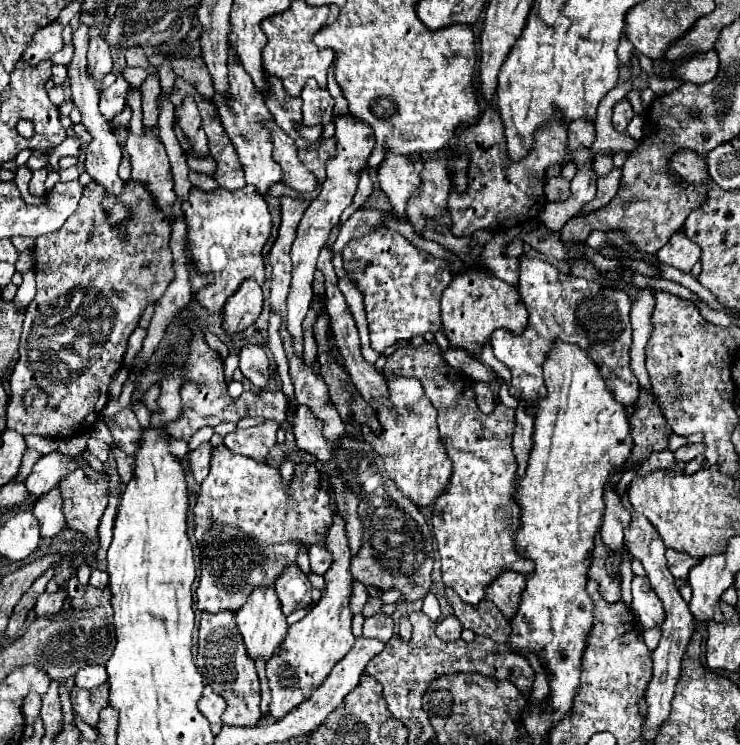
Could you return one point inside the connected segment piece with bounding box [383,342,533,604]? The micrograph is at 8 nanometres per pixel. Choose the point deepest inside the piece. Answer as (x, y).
(474, 519)

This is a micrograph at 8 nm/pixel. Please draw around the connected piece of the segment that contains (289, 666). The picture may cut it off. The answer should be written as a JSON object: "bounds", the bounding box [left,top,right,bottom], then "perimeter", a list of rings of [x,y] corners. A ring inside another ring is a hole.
{"bounds":[267,496,355,720],"perimeter":[[[331,496],[331,510],[333,510],[333,524],[327,530],[325,536],[325,548],[333,556],[331,568],[325,572],[325,588],[319,598],[319,602],[313,604],[313,608],[307,612],[305,618],[291,624],[287,630],[287,636],[283,644],[279,646],[279,652],[267,662],[267,678],[271,688],[271,704],[269,712],[277,720],[283,718],[287,712],[291,712],[295,706],[299,706],[309,692],[313,692],[331,672],[331,668],[353,648],[355,636],[351,632],[351,588],[353,588],[353,576],[349,570],[351,564],[351,548],[347,548],[347,532],[343,524],[343,518],[339,516],[339,510],[335,508],[335,496]]]}

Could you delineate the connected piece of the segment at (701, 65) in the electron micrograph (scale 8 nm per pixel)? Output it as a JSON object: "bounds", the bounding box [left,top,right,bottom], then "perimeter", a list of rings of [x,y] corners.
{"bounds":[677,50,719,84],"perimeter":[[[711,50],[685,60],[685,64],[677,68],[677,78],[681,78],[683,82],[705,84],[711,82],[717,72],[719,72],[719,56],[715,50]]]}

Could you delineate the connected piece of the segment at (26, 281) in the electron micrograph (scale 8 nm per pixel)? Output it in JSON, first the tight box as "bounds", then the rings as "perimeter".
{"bounds":[15,270,35,308],"perimeter":[[[29,270],[29,272],[23,274],[23,282],[21,282],[19,290],[17,290],[15,300],[17,300],[17,306],[19,306],[19,308],[27,308],[27,304],[29,304],[33,298],[35,298],[35,272]]]}

